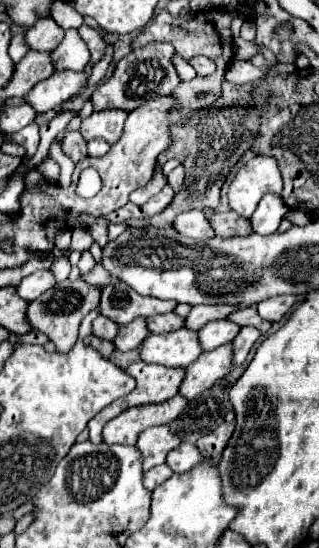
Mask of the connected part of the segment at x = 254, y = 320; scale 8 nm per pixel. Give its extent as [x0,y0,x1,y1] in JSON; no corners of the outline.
[226,306,270,334]

